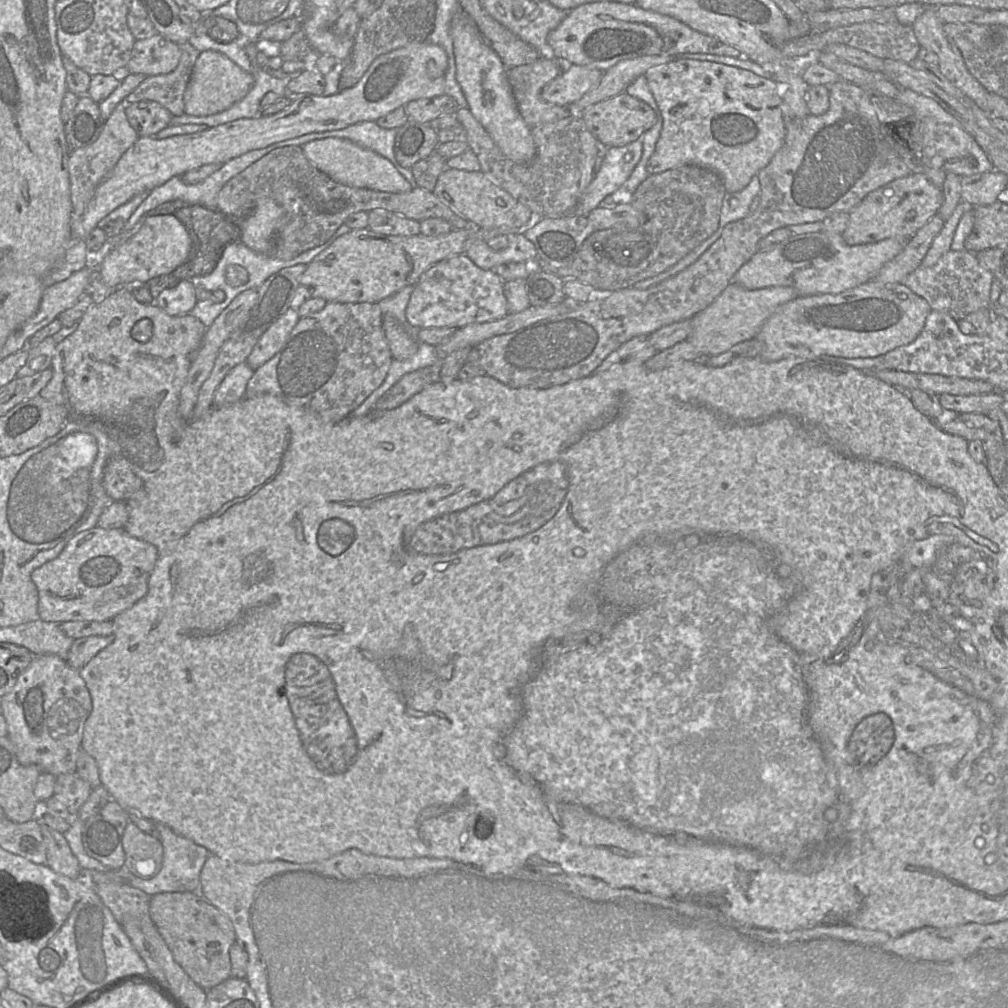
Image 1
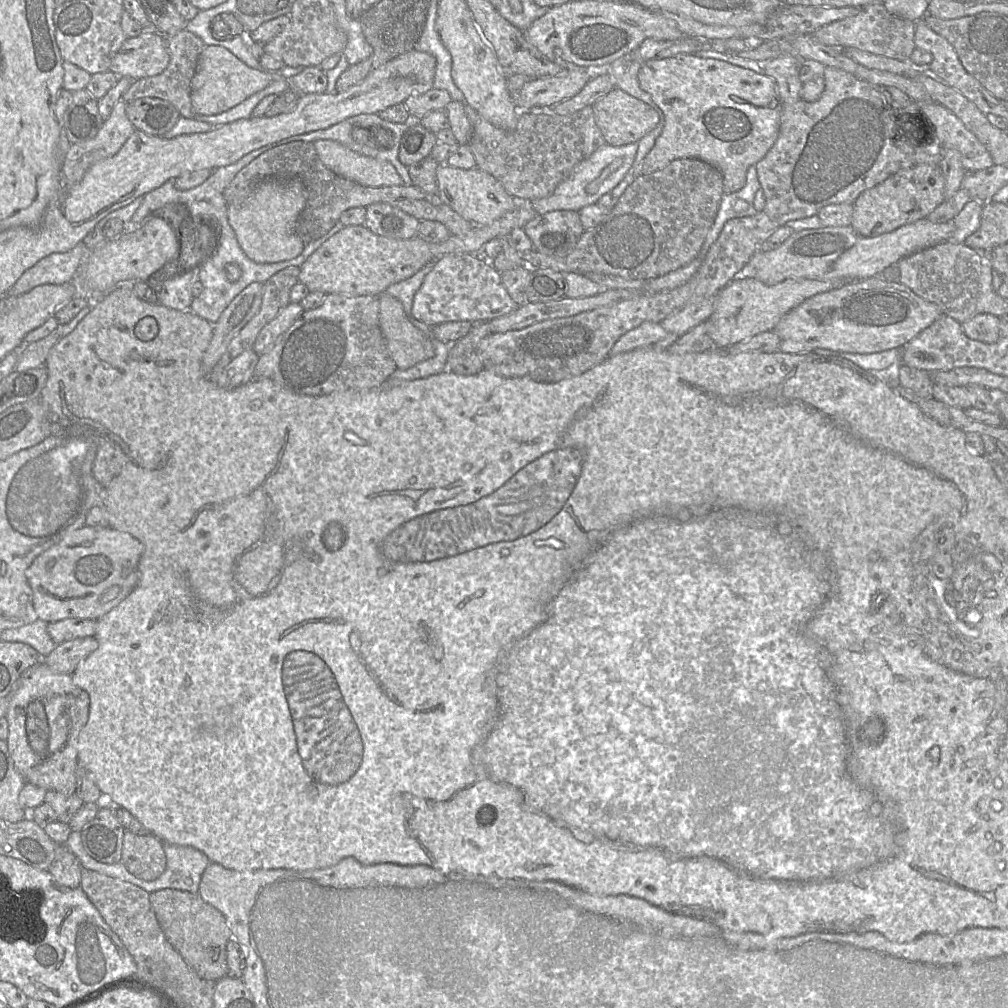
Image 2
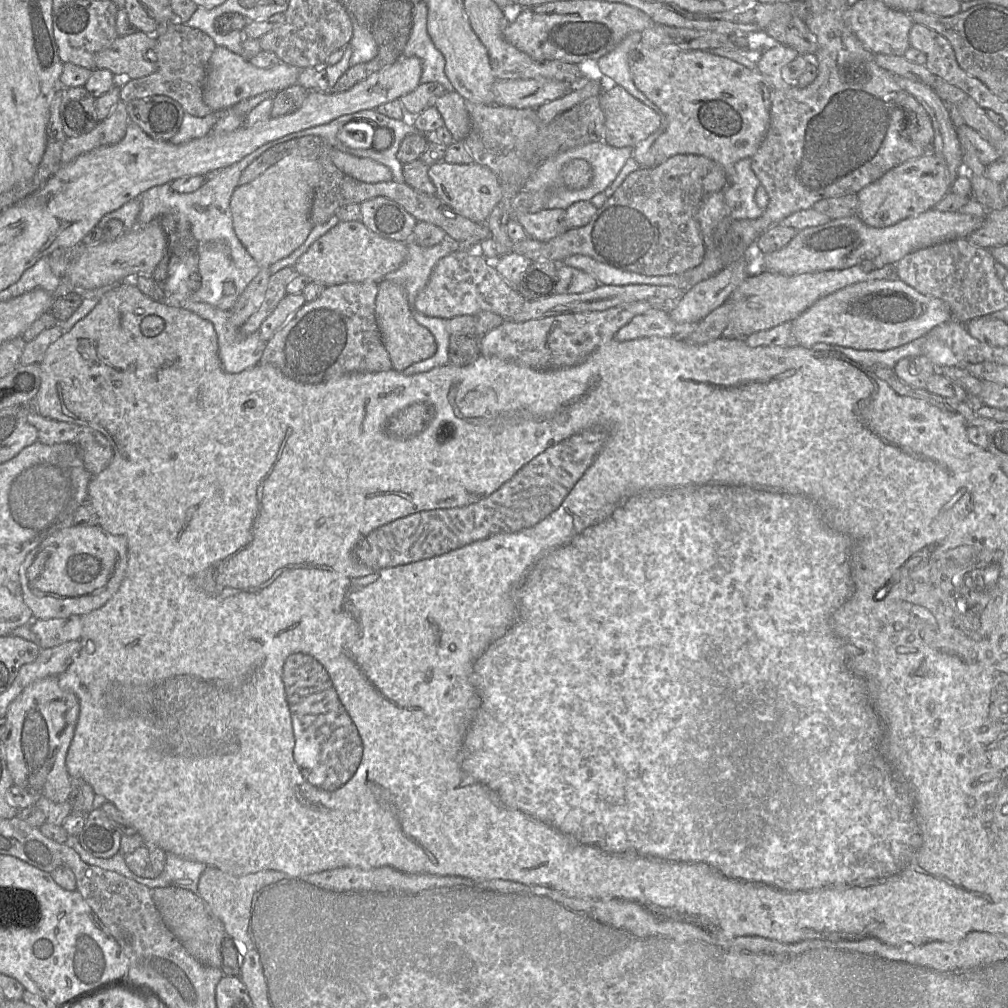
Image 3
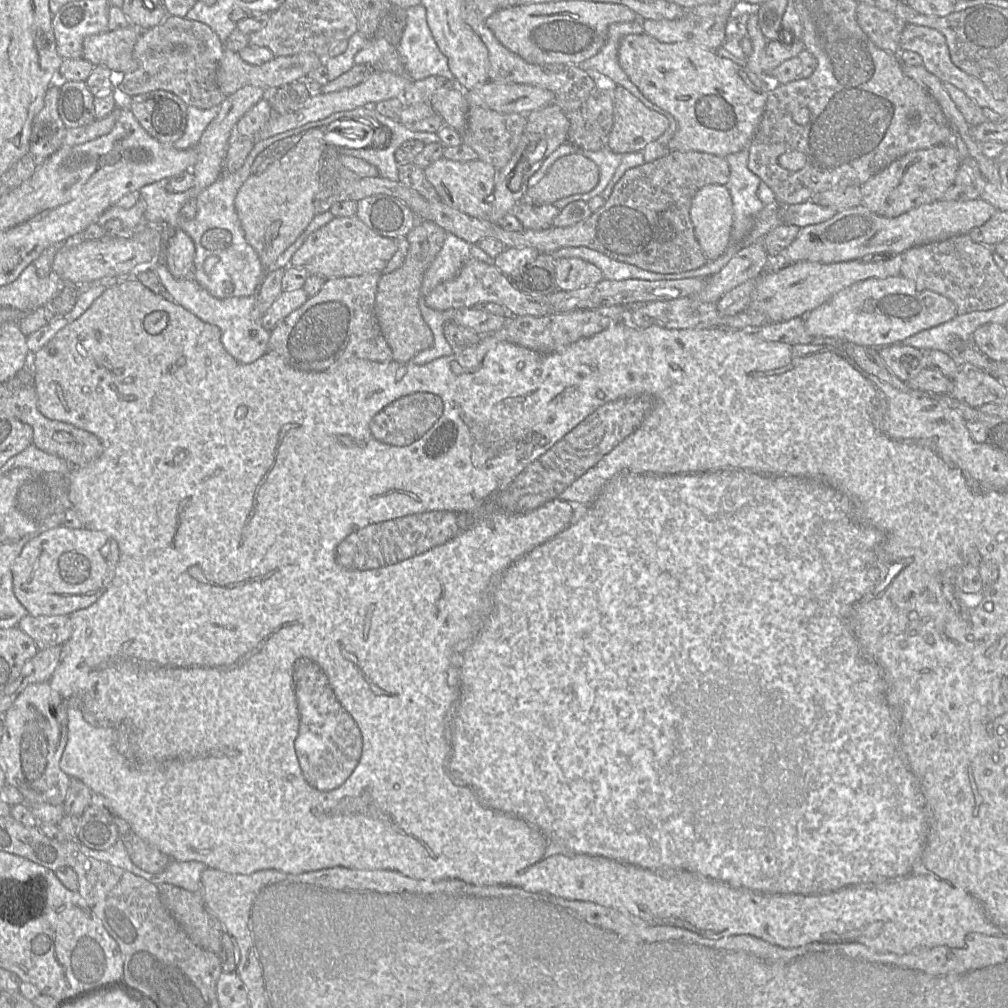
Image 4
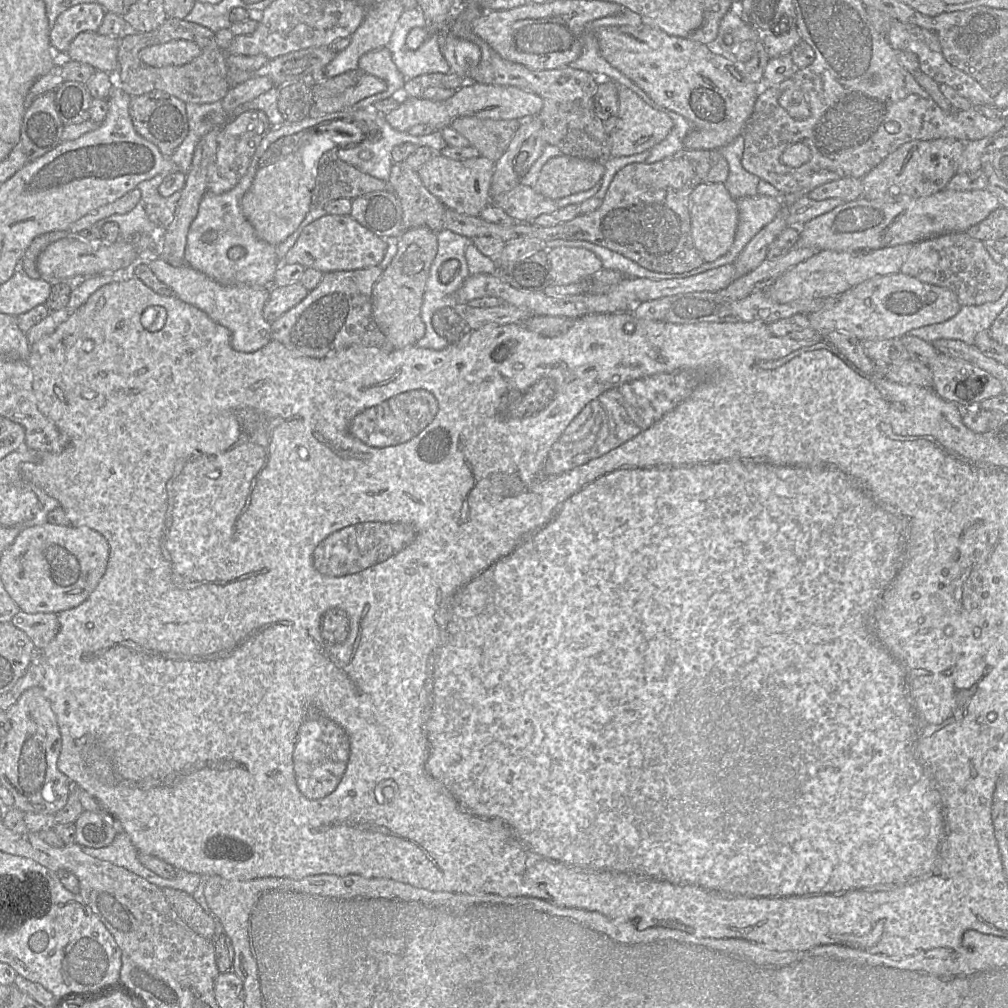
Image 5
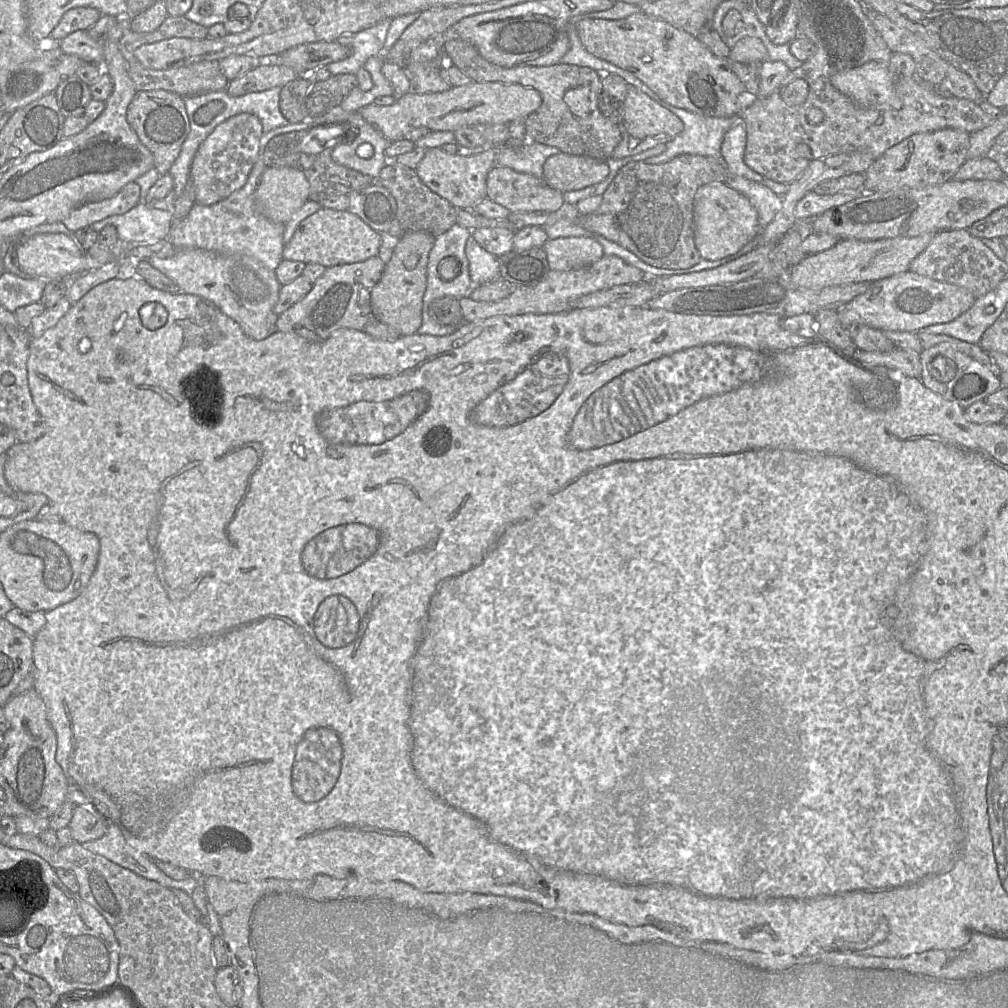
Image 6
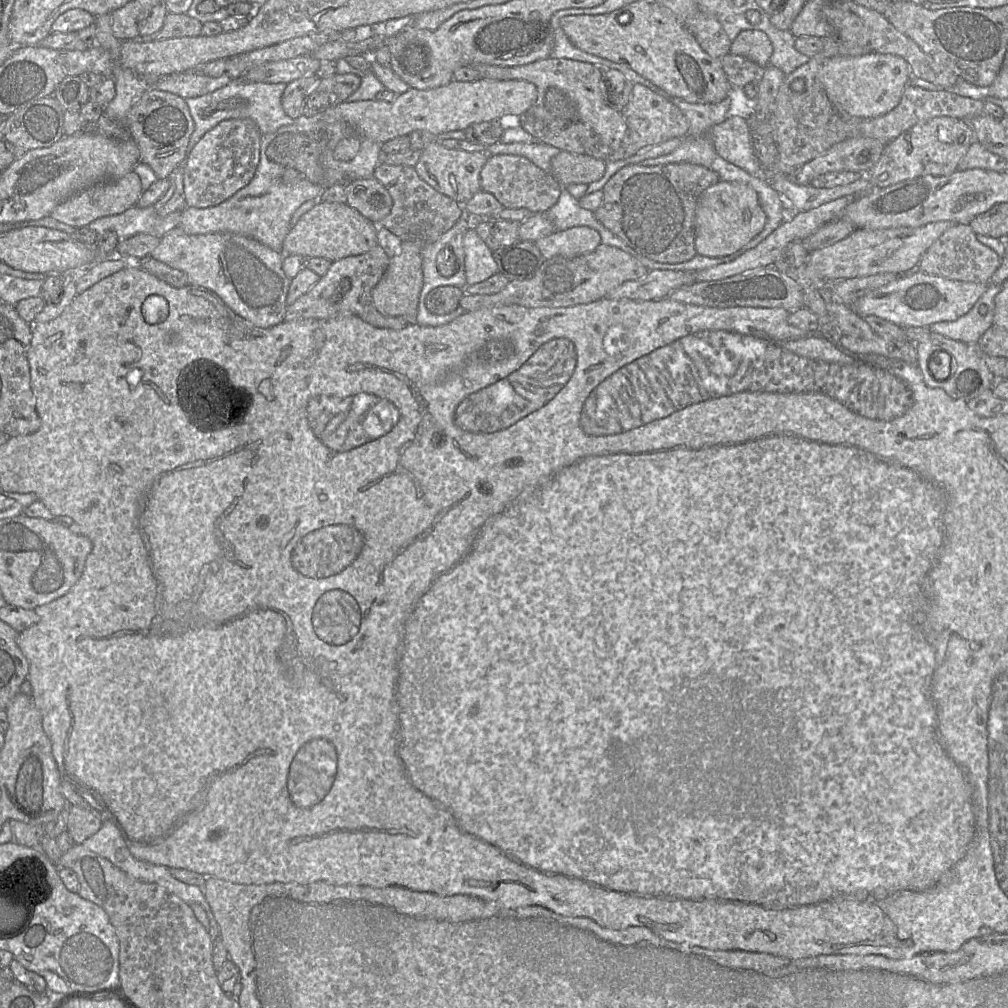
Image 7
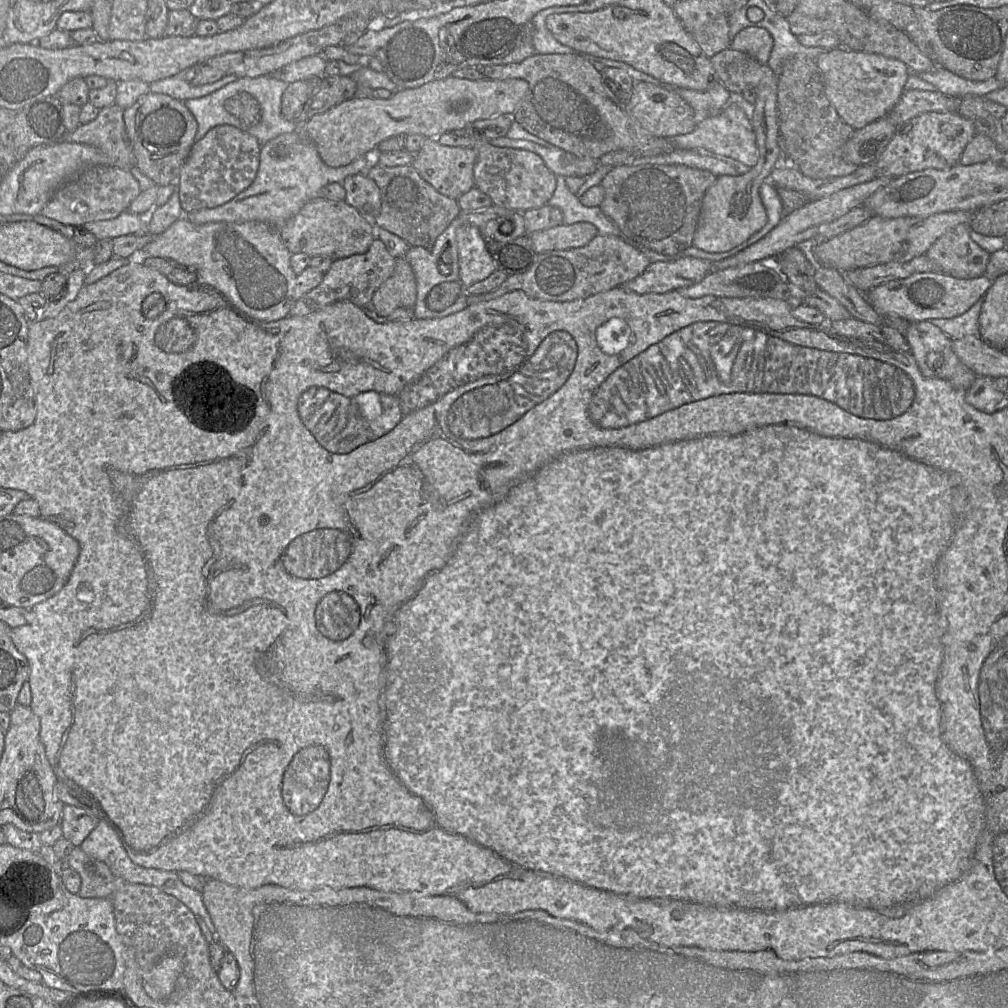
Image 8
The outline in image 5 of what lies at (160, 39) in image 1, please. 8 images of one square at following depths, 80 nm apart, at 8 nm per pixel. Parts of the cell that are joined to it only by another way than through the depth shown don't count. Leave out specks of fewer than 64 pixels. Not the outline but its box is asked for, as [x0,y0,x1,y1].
[66,32,120,72]

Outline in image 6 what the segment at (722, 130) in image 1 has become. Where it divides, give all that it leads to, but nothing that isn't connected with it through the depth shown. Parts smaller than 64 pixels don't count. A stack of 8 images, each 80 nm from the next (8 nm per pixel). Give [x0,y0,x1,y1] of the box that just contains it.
[574,10,743,117]

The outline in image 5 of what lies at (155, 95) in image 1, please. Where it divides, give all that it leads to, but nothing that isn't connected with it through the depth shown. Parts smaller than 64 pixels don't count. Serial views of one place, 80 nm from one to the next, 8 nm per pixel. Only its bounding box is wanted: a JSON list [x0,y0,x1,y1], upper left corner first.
[118,17,229,104]

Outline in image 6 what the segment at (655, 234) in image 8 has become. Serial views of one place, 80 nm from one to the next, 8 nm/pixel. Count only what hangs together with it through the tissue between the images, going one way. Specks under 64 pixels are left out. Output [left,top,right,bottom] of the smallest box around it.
[580,154,728,269]

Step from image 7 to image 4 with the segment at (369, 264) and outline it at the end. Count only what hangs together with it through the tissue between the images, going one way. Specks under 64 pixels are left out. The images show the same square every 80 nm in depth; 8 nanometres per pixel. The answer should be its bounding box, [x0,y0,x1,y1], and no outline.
[267,272,392,372]

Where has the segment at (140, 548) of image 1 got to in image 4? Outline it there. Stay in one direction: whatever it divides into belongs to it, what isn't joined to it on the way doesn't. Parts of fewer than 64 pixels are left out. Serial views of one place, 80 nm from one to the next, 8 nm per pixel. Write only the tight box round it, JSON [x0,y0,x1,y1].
[13,527,118,616]

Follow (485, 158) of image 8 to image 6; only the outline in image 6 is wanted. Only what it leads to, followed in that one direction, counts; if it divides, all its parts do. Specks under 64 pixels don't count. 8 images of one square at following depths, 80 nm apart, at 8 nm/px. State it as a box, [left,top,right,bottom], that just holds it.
[487,164,564,212]

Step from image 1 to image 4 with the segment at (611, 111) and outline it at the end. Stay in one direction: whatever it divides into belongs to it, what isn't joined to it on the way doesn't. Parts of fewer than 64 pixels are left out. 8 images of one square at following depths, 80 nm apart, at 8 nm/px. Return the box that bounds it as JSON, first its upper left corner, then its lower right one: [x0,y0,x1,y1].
[606,87,669,154]

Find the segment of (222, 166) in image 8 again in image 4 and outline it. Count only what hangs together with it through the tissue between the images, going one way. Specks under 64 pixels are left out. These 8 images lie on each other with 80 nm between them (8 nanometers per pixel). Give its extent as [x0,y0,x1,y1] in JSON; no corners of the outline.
[224,97,273,173]

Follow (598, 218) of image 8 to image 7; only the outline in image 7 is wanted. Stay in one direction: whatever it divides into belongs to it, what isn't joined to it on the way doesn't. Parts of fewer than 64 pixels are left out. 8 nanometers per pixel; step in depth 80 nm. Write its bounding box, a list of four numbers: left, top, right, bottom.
[544,187,665,271]

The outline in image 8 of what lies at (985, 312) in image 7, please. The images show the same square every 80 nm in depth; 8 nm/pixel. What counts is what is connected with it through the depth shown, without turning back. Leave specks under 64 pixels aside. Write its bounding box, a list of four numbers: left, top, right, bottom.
[930,296,984,339]

